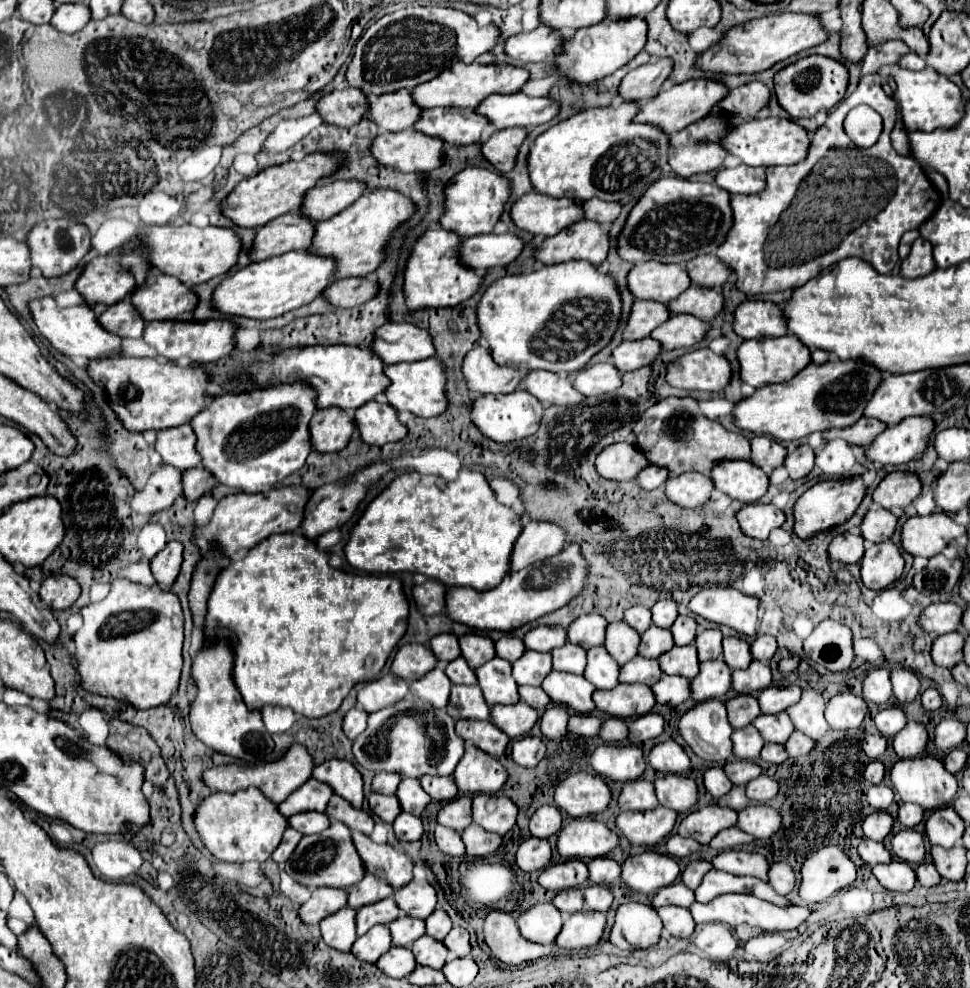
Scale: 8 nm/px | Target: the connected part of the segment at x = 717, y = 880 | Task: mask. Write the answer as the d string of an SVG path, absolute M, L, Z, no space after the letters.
M710 869L704 875L698 889L694 891L696 901L700 901L700 903L708 903L714 897L724 895L724 893L750 893L750 895L770 901L774 905L790 905L786 901L786 897L774 893L774 889L766 881L756 879L756 877L736 877L736 875L718 871L718 869Z

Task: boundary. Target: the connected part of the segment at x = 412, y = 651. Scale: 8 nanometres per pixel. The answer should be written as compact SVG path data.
M406 643L402 645L392 661L392 673L404 681L416 681L424 673L436 667L436 657L426 645L420 643Z

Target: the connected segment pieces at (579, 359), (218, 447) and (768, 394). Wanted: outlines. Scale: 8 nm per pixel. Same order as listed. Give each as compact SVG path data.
M568 261L542 267L532 273L506 275L502 279L496 279L484 291L476 309L476 317L480 335L488 341L492 359L498 365L524 371L546 369L554 373L574 373L580 371L594 353L610 343L614 331L618 329L620 295L610 275L600 273L588 261Z
M274 385L250 393L218 397L192 419L202 467L232 491L262 493L298 471L310 453L308 423L316 411L316 393L306 385Z
M826 361L822 365L810 363L790 381L778 385L766 385L756 389L754 395L744 397L732 411L734 425L742 431L756 435L768 435L778 441L802 439L814 431L826 431L832 427L854 425L870 401L874 389L880 385L882 373L860 361Z

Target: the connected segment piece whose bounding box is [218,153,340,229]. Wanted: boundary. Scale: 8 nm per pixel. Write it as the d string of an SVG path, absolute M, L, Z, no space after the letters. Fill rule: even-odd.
M312 153L312 155L306 155L302 161L288 161L276 167L268 167L260 171L258 175L238 183L236 189L218 205L218 209L236 227L248 227L248 229L264 227L268 221L284 213L296 213L304 193L312 189L318 183L318 179L332 175L338 167L340 167L340 161L334 153Z

